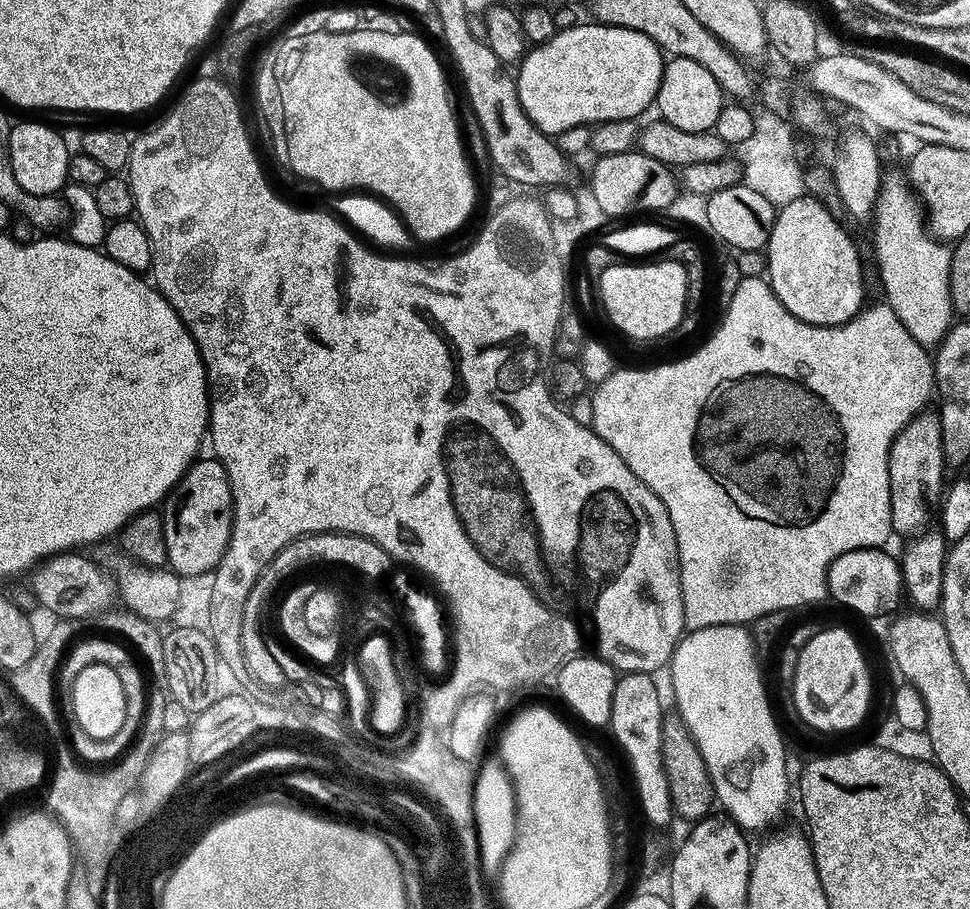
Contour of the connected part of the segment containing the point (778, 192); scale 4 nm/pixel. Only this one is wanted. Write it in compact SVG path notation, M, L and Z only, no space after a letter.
M770 112L755 115L754 134L745 142L734 146L737 163L742 165L742 180L748 188L770 201L777 208L784 207L800 196L805 195L803 184L803 165L799 164L794 150L791 125L785 118Z

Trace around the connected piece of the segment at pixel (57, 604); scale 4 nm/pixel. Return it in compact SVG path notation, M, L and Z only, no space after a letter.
M76 550L60 552L57 556L40 561L31 573L30 579L37 602L60 620L87 621L87 616L94 618L101 612L109 611L118 598L115 579Z

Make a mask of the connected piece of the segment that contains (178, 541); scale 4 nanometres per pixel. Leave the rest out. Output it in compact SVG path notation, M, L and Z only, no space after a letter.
M204 459L193 460L192 465L184 472L184 476L172 487L172 491L162 501L166 564L181 578L204 575L207 577L215 572L220 560L226 554L228 543L232 537L232 487L230 486L230 478L220 460Z

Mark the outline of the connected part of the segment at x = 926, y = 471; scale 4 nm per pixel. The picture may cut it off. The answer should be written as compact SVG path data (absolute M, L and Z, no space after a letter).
M925 410L914 417L894 438L888 455L890 470L890 518L892 531L898 537L911 538L927 529L928 483L945 470L943 438L940 432L940 418L935 411Z

